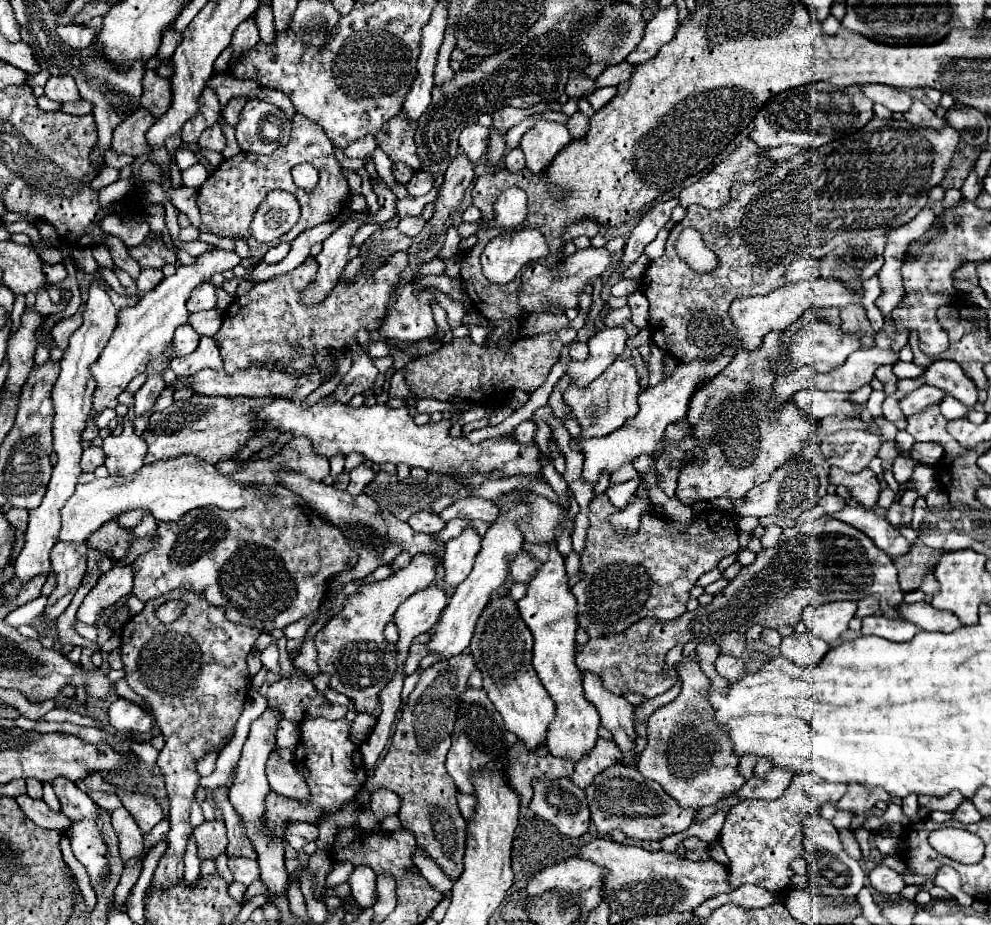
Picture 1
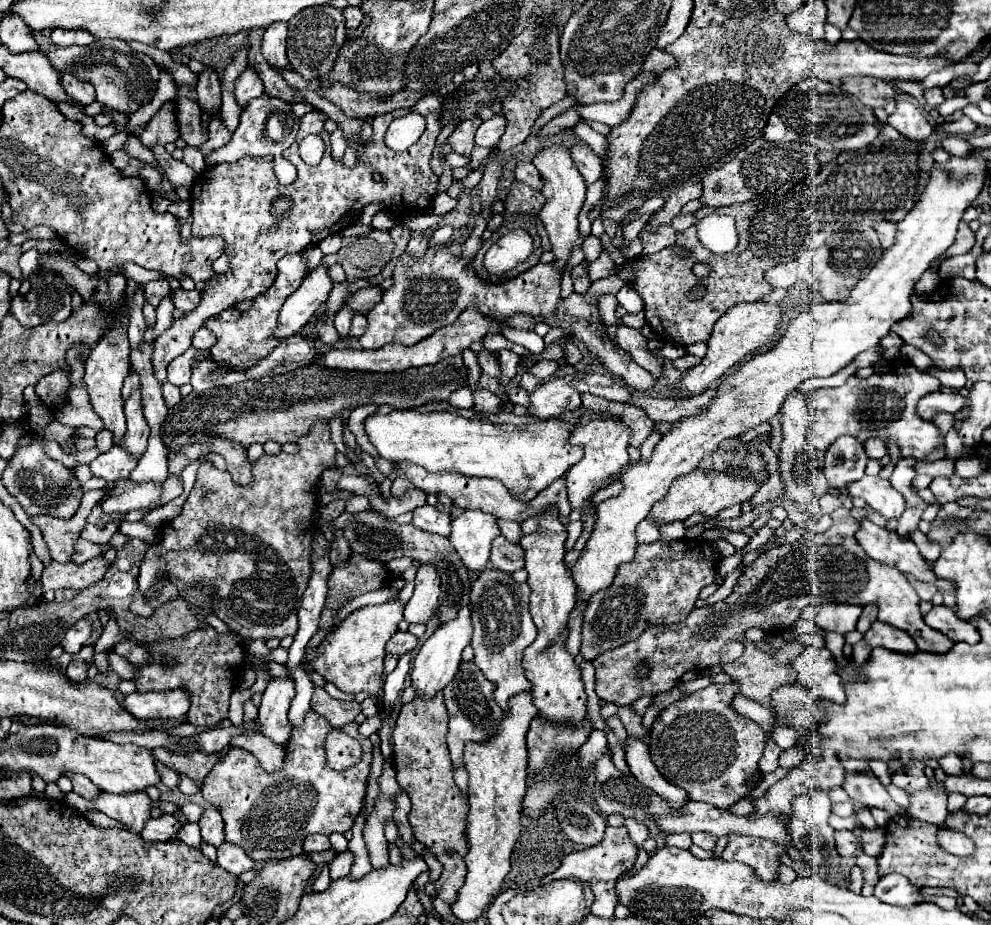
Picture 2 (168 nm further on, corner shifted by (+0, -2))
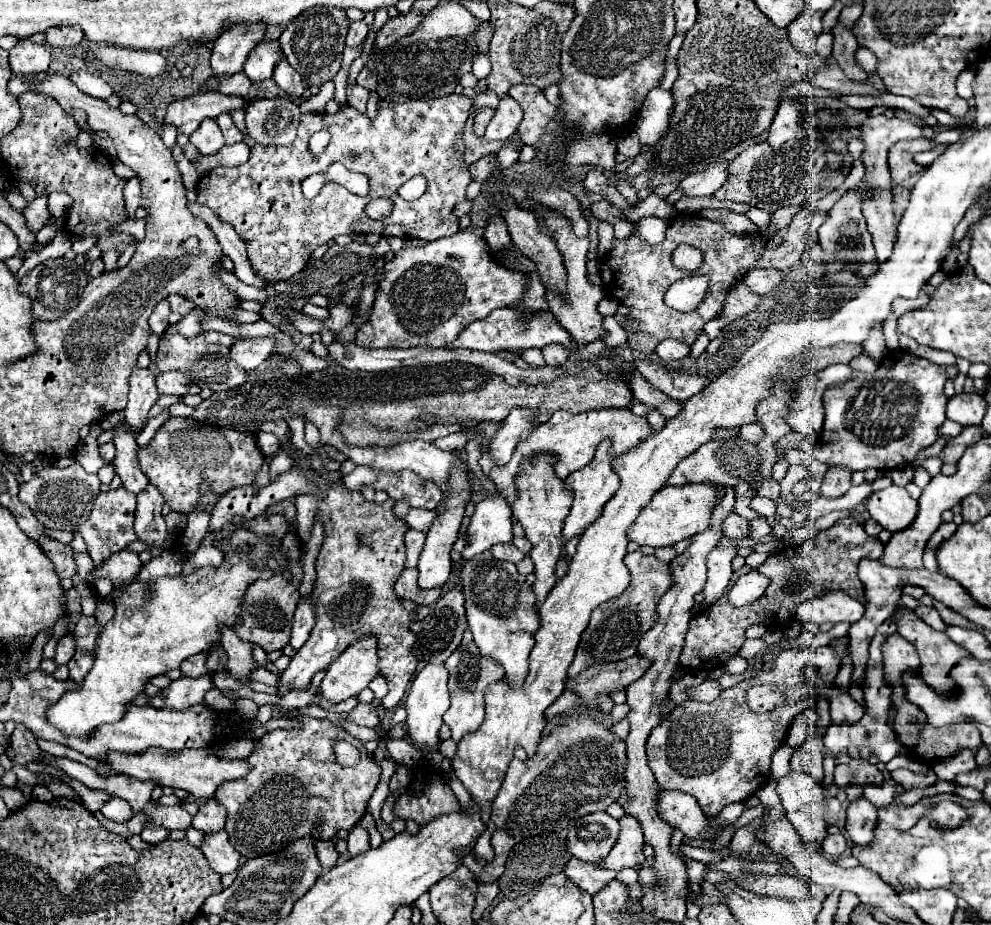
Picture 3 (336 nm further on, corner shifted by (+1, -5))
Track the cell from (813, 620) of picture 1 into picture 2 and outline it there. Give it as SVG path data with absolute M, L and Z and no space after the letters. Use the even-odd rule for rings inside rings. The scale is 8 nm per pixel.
M809 605L801 611L801 617L815 623L819 629L835 631L835 633L849 633L855 631L857 619L861 615L861 607L857 605Z

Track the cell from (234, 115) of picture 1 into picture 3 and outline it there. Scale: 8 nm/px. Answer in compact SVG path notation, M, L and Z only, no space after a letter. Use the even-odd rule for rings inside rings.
M266 42L258 44L250 56L244 62L244 74L252 82L262 82L272 76L272 70L276 66L276 60L282 58L282 50L278 42Z

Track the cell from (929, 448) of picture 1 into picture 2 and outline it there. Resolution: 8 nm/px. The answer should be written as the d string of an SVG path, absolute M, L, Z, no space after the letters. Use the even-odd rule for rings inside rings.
M897 361L895 367L891 367L887 373L875 373L867 379L859 379L853 375L841 387L817 389L811 401L815 413L811 445L825 451L841 435L855 435L861 443L877 435L879 439L893 441L899 447L901 457L921 459L939 445L939 429L929 427L929 423L919 417L917 401L925 393L935 393L939 389L939 379L929 373L919 373L917 367L905 361Z

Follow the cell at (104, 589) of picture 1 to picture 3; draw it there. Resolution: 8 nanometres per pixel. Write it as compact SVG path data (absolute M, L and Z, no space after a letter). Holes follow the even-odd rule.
M68 634L68 636L60 638L60 642L56 646L56 656L54 656L56 664L66 664L74 656L74 652L76 652L76 640L74 640L74 636Z

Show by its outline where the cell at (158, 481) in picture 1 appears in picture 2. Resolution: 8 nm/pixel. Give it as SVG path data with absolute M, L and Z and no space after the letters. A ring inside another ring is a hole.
M121 479L117 481L117 487L99 503L105 513L129 513L159 503L161 489L163 487L159 483L137 485L131 479Z

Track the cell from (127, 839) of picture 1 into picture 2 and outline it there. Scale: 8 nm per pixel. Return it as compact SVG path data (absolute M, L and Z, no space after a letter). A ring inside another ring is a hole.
M145 791L127 794L103 792L93 801L85 800L75 792L69 792L65 795L65 801L80 813L92 809L99 810L105 815L125 823L129 827L129 831L133 831L133 833L141 833L143 823L149 819L149 805L151 805L151 799Z

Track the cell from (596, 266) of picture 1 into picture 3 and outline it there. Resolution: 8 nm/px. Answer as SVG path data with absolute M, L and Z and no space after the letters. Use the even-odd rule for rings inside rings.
M458 232L436 242L426 242L420 248L402 248L396 252L392 262L386 262L384 280L376 294L372 314L366 324L358 328L358 346L362 348L414 348L414 346L432 346L442 348L452 342L466 324L488 316L496 308L508 308L520 304L522 296L528 290L528 276L498 266L492 258L492 252L484 248L484 238Z

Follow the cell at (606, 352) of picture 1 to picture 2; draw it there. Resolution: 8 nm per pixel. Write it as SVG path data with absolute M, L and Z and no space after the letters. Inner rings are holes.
M571 377L551 379L545 385L539 385L529 393L529 415L537 419L553 419L565 411L575 411L581 407L581 397L571 385Z

